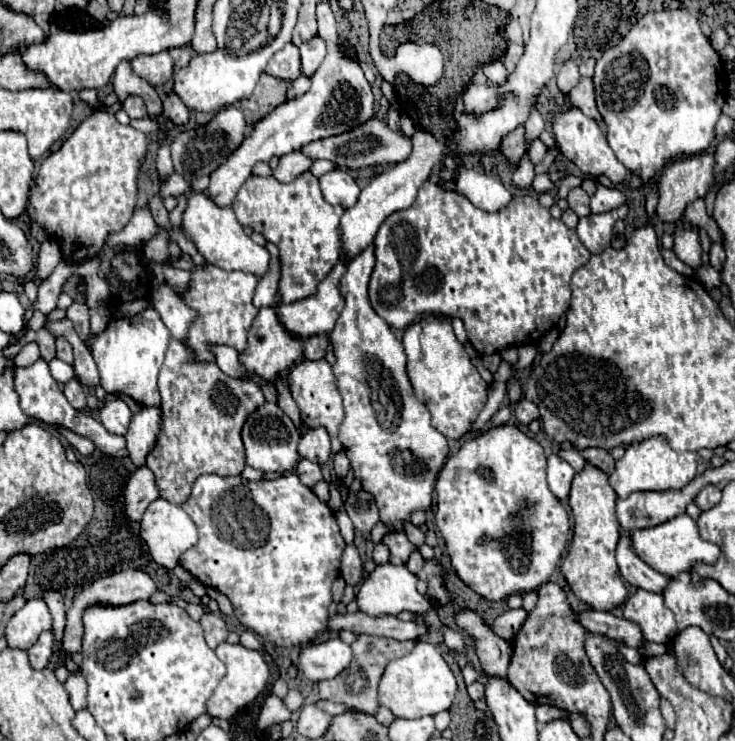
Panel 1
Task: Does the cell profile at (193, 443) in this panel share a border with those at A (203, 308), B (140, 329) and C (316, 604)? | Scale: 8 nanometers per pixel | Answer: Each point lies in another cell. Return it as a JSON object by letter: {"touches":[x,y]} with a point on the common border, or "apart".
{"A":{"touches":[192,358]},"B":{"touches":[159,372]},"C":{"touches":[207,474]}}

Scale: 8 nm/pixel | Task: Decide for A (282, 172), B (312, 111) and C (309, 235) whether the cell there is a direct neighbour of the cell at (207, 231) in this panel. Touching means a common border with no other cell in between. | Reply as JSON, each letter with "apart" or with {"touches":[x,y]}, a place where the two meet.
{"A":"apart","B":{"touches":[215,200]},"C":{"touches":[236,217]}}

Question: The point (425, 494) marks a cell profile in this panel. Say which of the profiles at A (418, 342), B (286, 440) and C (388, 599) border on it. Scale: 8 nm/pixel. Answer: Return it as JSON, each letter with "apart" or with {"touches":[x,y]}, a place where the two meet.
{"A":{"touches":[418,397]},"B":"apart","C":{"touches":[397,562]}}

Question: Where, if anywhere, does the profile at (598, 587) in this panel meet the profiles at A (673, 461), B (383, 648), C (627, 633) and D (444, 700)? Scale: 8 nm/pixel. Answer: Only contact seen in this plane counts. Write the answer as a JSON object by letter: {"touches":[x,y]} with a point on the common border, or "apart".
{"A":{"touches":[611,486]},"B":"apart","C":{"touches":[598,609]},"D":"apart"}

